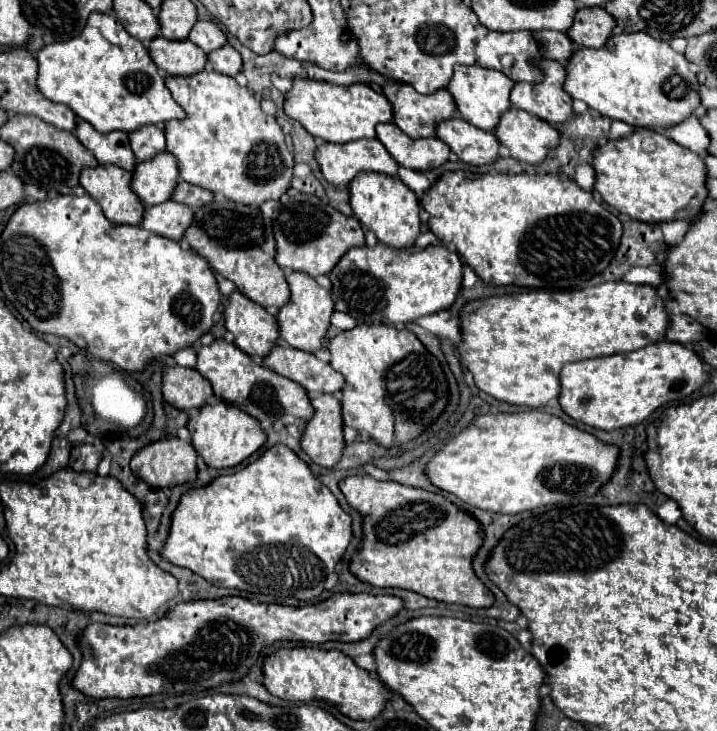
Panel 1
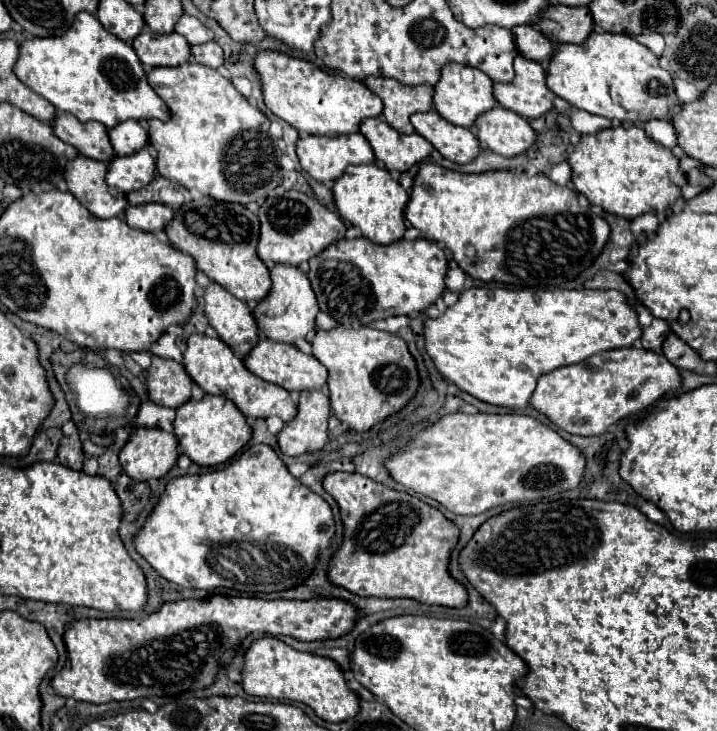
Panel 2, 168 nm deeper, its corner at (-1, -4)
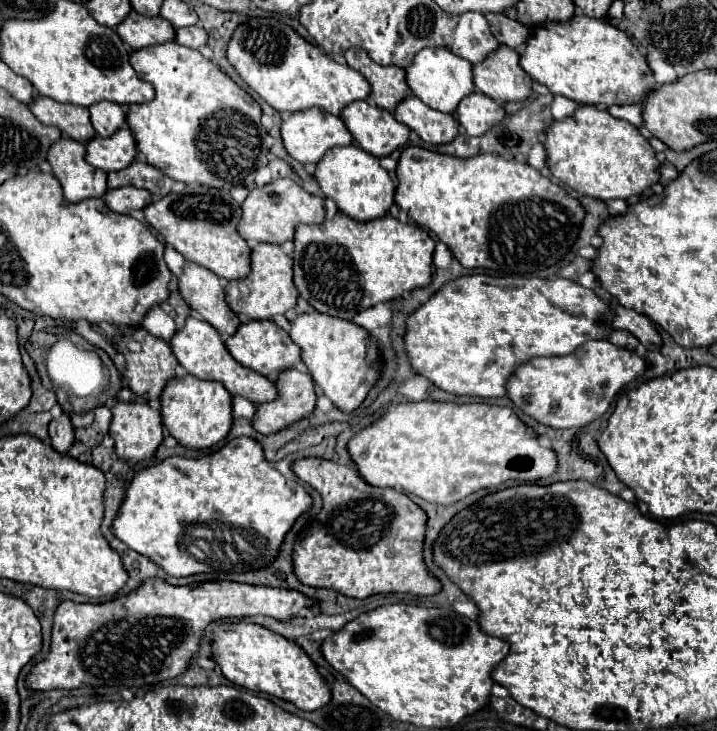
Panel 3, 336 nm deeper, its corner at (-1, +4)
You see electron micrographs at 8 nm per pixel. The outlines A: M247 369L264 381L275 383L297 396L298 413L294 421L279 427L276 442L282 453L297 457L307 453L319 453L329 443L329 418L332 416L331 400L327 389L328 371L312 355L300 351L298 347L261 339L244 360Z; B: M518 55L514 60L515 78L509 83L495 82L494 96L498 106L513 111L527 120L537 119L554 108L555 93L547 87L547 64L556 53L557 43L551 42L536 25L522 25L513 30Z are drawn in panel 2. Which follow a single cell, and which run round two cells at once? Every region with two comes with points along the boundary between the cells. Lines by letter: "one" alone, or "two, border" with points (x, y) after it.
A: two, border (324, 391), (320, 388), (314, 388), (303, 390), (296, 395)
B: two, border (518, 54), (532, 60), (546, 65)

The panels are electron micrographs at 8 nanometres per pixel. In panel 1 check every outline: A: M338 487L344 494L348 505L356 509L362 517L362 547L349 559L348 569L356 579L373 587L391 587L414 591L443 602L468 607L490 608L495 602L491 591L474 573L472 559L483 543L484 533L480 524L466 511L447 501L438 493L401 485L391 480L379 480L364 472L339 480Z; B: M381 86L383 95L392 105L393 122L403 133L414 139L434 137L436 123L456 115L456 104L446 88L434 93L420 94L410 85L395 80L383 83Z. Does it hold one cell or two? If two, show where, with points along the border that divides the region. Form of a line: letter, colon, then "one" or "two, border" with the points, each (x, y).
A: one
B: one

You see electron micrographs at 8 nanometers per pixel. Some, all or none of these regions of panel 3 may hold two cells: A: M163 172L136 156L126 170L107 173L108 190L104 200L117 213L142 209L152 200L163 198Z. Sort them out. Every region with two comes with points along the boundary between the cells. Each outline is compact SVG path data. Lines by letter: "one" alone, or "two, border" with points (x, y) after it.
A: two, border (108, 189), (126, 185), (136, 186), (143, 188), (152, 199)

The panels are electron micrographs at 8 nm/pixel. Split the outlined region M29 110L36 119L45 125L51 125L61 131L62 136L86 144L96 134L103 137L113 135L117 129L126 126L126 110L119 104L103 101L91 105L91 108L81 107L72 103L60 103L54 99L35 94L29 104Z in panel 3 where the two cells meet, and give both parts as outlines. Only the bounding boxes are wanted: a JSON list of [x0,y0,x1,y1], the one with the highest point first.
[[29,94,96,144],[88,100,126,137]]

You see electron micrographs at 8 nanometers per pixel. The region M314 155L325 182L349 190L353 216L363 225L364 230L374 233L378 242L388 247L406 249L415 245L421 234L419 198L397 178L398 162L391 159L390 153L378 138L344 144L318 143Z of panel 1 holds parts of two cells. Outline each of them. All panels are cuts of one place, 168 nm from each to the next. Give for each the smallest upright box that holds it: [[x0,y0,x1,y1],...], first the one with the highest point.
[[314,138,399,189],[347,171,421,249]]

